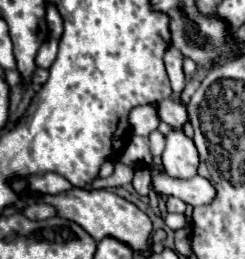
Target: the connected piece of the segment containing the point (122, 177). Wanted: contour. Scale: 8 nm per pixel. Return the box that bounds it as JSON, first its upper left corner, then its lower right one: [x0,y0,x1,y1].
[86,162,134,188]

